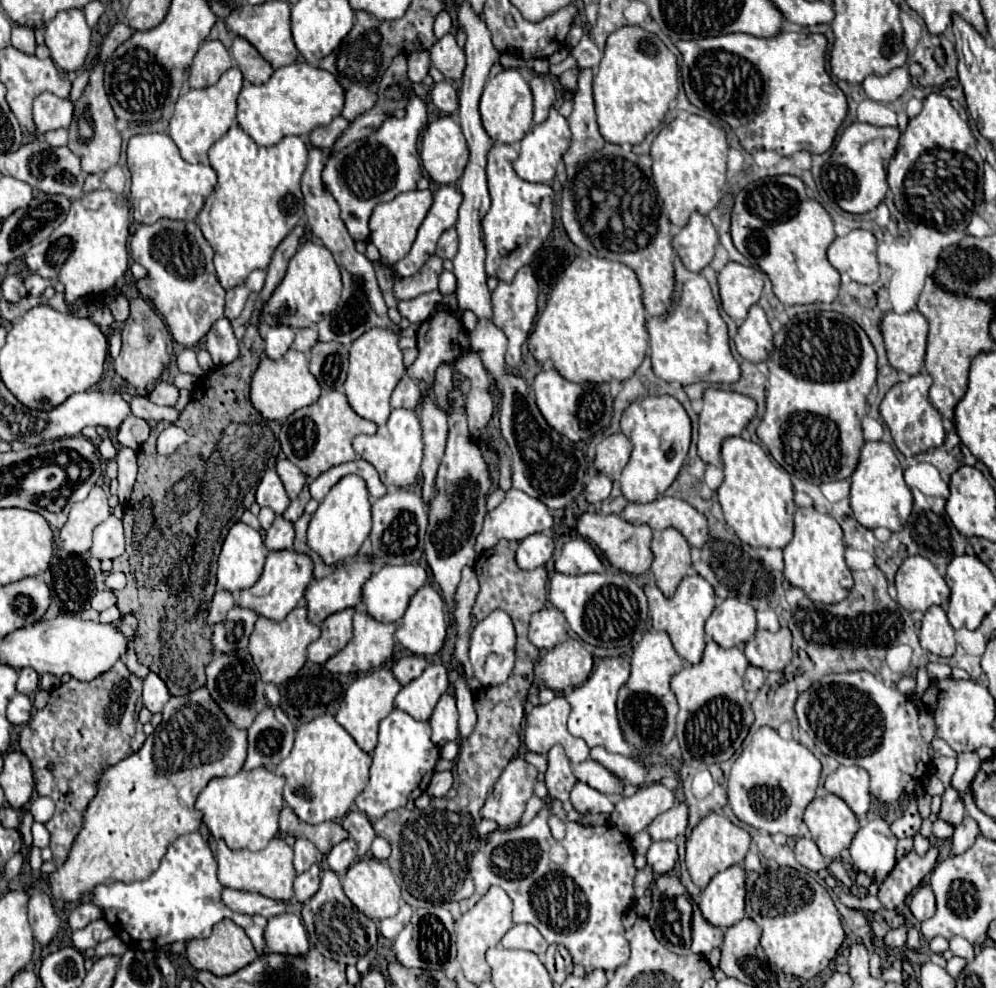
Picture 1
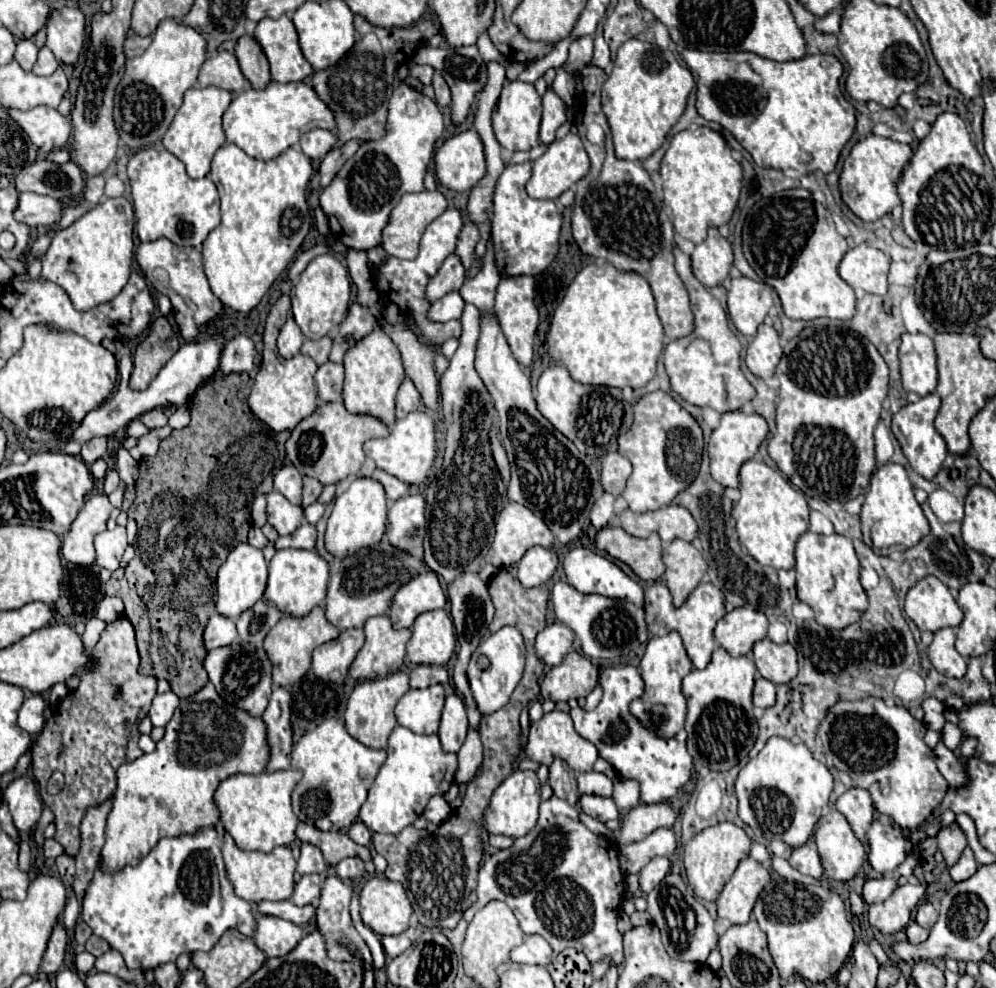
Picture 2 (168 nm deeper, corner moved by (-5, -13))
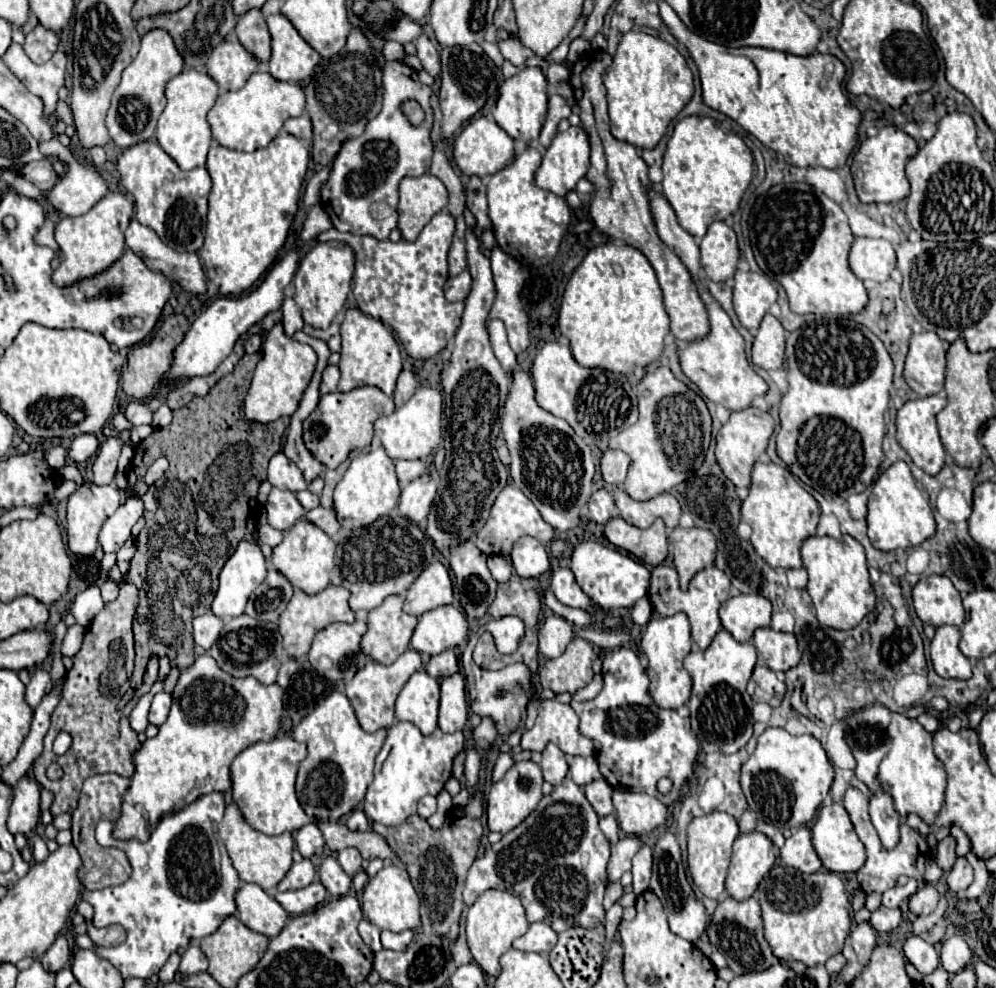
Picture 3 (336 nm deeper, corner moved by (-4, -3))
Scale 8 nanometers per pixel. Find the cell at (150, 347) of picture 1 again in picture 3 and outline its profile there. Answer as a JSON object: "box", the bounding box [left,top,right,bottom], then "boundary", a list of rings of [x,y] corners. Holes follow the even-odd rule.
{"box":[121,314,189,402],"boundary":[[[171,314],[163,320],[161,328],[153,334],[151,340],[137,344],[129,350],[129,364],[127,364],[127,372],[121,374],[121,386],[125,390],[127,396],[145,402],[159,386],[159,382],[163,380],[163,376],[169,372],[171,362],[173,362],[173,350],[177,344],[181,344],[185,332],[187,332],[189,324],[185,320],[183,314]]]}

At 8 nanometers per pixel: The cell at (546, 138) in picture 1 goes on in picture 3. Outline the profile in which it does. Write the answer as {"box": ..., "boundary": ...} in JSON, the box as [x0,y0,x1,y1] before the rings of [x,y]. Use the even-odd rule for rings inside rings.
{"box":[535,126,589,198],"boundary":[[[571,126],[565,132],[557,132],[557,136],[553,138],[553,144],[543,154],[535,180],[539,188],[547,188],[555,196],[563,198],[567,192],[575,190],[575,184],[587,174],[587,170],[589,170],[589,142],[581,126]]]}

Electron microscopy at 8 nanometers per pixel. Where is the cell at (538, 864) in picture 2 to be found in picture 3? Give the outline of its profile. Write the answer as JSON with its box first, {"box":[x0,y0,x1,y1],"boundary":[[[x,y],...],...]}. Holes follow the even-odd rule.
{"box":[463,776,609,934],"boundary":[[[567,776],[561,784],[553,788],[549,796],[543,796],[537,808],[517,828],[503,834],[503,838],[497,844],[493,844],[481,858],[475,860],[475,864],[467,874],[463,900],[467,906],[471,906],[485,890],[491,888],[501,890],[501,880],[503,880],[507,890],[519,894],[529,922],[547,922],[557,934],[575,924],[591,928],[597,922],[605,920],[605,910],[601,904],[605,888],[601,880],[607,868],[607,860],[609,860],[609,842],[599,830],[599,816],[585,798],[583,788],[577,786],[571,780],[571,776]]]}

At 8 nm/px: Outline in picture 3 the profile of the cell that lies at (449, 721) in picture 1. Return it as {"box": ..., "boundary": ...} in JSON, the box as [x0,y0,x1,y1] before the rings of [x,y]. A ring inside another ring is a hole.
{"box":[439,672,467,732],"boundary":[[[457,672],[439,682],[441,702],[439,702],[439,728],[443,732],[463,730],[467,722],[467,698],[465,698],[465,680]]]}

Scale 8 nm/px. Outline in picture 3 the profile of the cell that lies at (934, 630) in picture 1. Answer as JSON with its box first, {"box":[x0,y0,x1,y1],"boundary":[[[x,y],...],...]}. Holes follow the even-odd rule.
{"box":[931,626,971,678],"boundary":[[[939,626],[931,640],[931,662],[941,678],[971,678],[971,664],[959,650],[959,638],[957,626]]]}

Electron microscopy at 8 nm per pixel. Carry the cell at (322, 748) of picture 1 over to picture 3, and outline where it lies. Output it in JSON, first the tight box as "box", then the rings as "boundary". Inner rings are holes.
{"box":[293,690,385,822],"boundary":[[[339,690],[321,700],[315,710],[293,728],[293,738],[305,742],[309,750],[307,758],[299,764],[297,798],[311,820],[337,822],[365,798],[373,780],[373,758],[379,754],[385,736],[385,728],[373,734],[365,732],[357,722],[349,698]]]}

